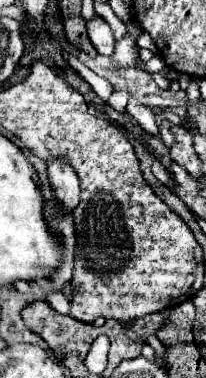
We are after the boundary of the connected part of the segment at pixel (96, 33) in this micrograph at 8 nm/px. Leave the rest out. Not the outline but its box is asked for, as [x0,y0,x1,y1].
[86,17,116,55]

